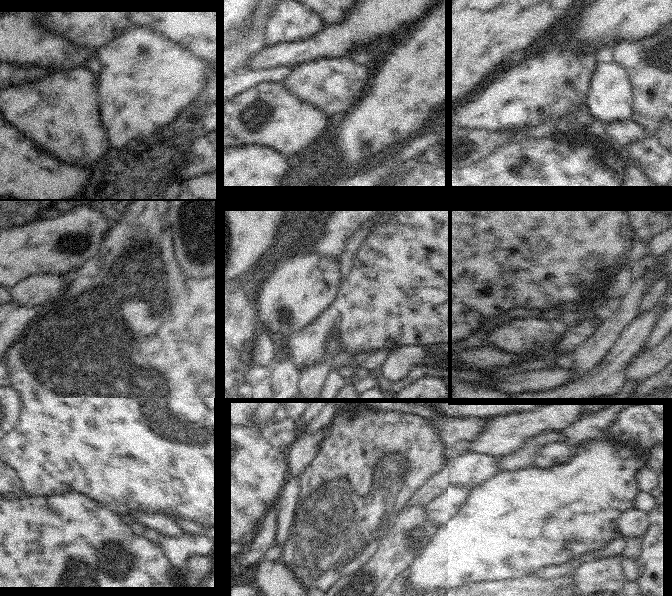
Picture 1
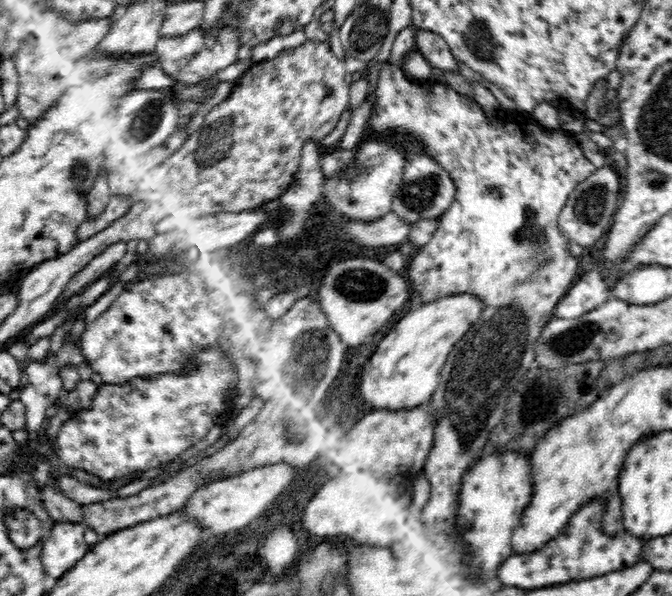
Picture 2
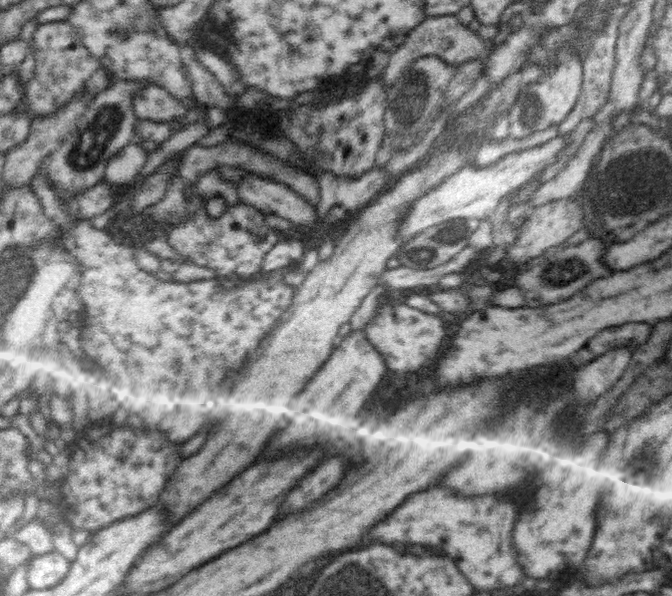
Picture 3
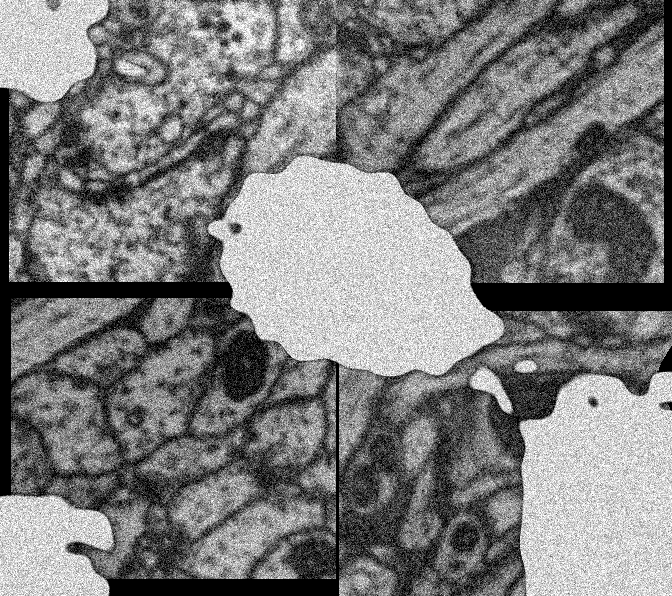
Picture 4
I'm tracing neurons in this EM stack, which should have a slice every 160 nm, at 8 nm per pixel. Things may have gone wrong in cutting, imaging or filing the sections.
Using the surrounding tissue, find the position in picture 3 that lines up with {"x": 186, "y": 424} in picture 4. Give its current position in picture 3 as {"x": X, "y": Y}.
{"x": 604, "y": 538}

